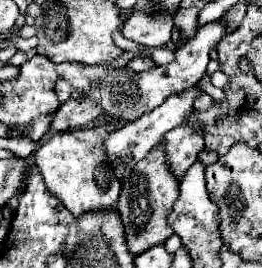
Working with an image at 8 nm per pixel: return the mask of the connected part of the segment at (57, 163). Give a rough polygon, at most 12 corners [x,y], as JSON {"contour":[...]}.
{"contour":[[103,126],[55,134],[35,152],[49,192],[75,218],[107,212]]}

